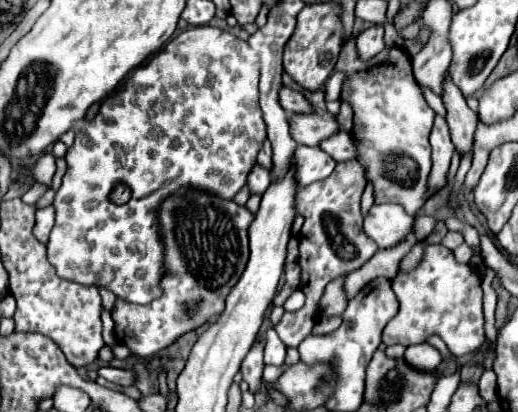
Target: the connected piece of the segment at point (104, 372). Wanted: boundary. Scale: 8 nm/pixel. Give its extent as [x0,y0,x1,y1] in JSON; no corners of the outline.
[98,366,134,386]

